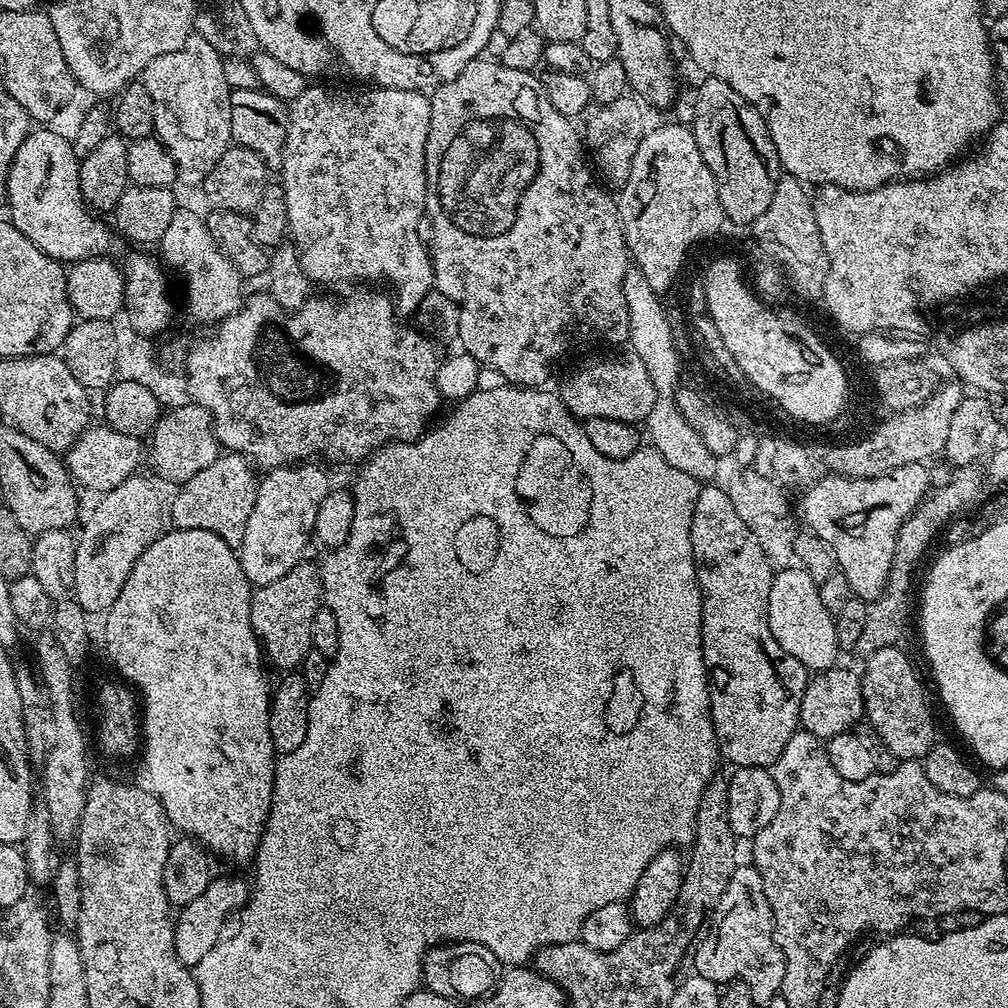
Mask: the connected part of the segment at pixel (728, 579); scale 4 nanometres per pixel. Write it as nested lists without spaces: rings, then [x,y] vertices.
[[[712,486],[701,487],[692,515],[692,549],[698,561],[698,575],[704,593],[704,625],[700,627],[704,662],[709,669],[716,668],[714,689],[710,694],[716,743],[720,745],[720,756],[728,759],[737,769],[771,769],[778,754],[782,754],[786,742],[790,742],[790,738],[800,728],[800,692],[797,688],[801,683],[801,673],[795,667],[788,668],[789,661],[785,659],[782,646],[773,640],[768,644],[760,640],[760,636],[768,638],[772,635],[768,603],[774,564],[769,559],[769,553],[764,551],[760,536],[739,518],[725,489],[720,486],[708,487]]]

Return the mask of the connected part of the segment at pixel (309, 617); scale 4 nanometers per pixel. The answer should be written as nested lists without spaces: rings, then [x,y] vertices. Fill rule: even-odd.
[[[301,562],[290,570],[290,574],[282,574],[278,582],[259,585],[252,593],[252,625],[257,636],[260,637],[262,652],[269,661],[273,660],[280,668],[284,670],[296,670],[300,663],[308,656],[308,651],[313,651],[312,643],[312,624],[315,622],[315,615],[322,606],[322,597],[324,595],[324,582],[322,572],[319,567],[316,568],[309,562]]]

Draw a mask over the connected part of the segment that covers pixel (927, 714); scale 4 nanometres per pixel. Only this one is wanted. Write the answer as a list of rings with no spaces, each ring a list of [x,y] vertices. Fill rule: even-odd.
[[[892,644],[867,653],[860,685],[864,694],[864,716],[872,723],[871,731],[883,747],[894,753],[901,762],[905,760],[923,761],[924,755],[936,743],[936,716],[928,701],[928,688],[920,681],[912,660],[902,650]]]

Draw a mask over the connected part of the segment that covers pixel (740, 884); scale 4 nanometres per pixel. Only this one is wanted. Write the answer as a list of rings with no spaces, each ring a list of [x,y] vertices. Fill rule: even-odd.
[[[737,863],[734,874],[730,874],[730,883],[726,885],[726,890],[712,914],[712,923],[708,925],[708,930],[696,951],[694,972],[702,978],[710,978],[717,986],[741,980],[746,986],[750,986],[750,994],[754,994],[754,1002],[757,1006],[762,1006],[780,995],[782,978],[786,978],[786,958],[776,941],[776,929],[772,926],[770,902],[766,898],[762,874],[756,869],[755,864]]]

